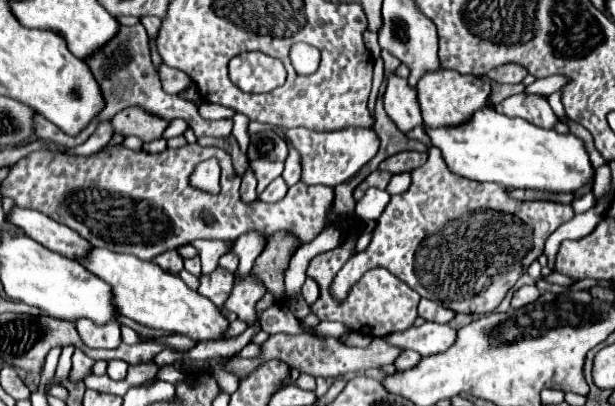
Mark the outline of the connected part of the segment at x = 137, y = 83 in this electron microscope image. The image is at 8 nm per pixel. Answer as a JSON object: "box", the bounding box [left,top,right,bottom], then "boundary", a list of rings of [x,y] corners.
{"box":[36,23,232,147],"boundary":[[[138,23],[134,27],[120,27],[120,33],[98,53],[94,53],[88,61],[90,71],[94,73],[96,81],[102,87],[102,93],[106,97],[106,107],[104,111],[78,135],[78,137],[70,137],[64,131],[60,131],[54,123],[50,123],[48,119],[44,119],[42,115],[36,115],[36,135],[40,139],[50,139],[58,145],[64,147],[78,147],[82,145],[98,127],[98,123],[102,121],[110,121],[116,113],[120,113],[122,109],[130,107],[130,105],[142,105],[142,109],[146,109],[148,113],[154,113],[158,117],[166,117],[166,119],[184,119],[196,133],[196,137],[202,135],[212,135],[212,137],[228,137],[232,133],[232,119],[222,119],[222,121],[206,121],[198,115],[198,109],[194,103],[188,103],[184,99],[180,99],[178,95],[168,95],[158,79],[158,73],[152,65],[150,59],[150,47],[148,47],[148,35],[146,29]]]}

